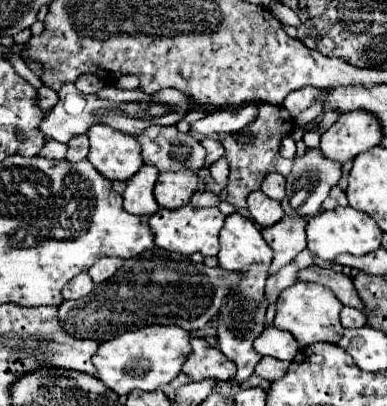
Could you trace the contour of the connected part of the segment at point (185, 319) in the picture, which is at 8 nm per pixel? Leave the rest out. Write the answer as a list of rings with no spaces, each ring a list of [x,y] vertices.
[[[151,248],[125,260],[125,266],[107,282],[97,284],[89,296],[65,300],[59,306],[59,318],[71,336],[97,342],[107,342],[123,332],[151,324],[175,324],[193,332],[201,330],[217,314],[233,280],[241,280],[241,276],[229,276],[217,266],[209,268],[185,256]]]

